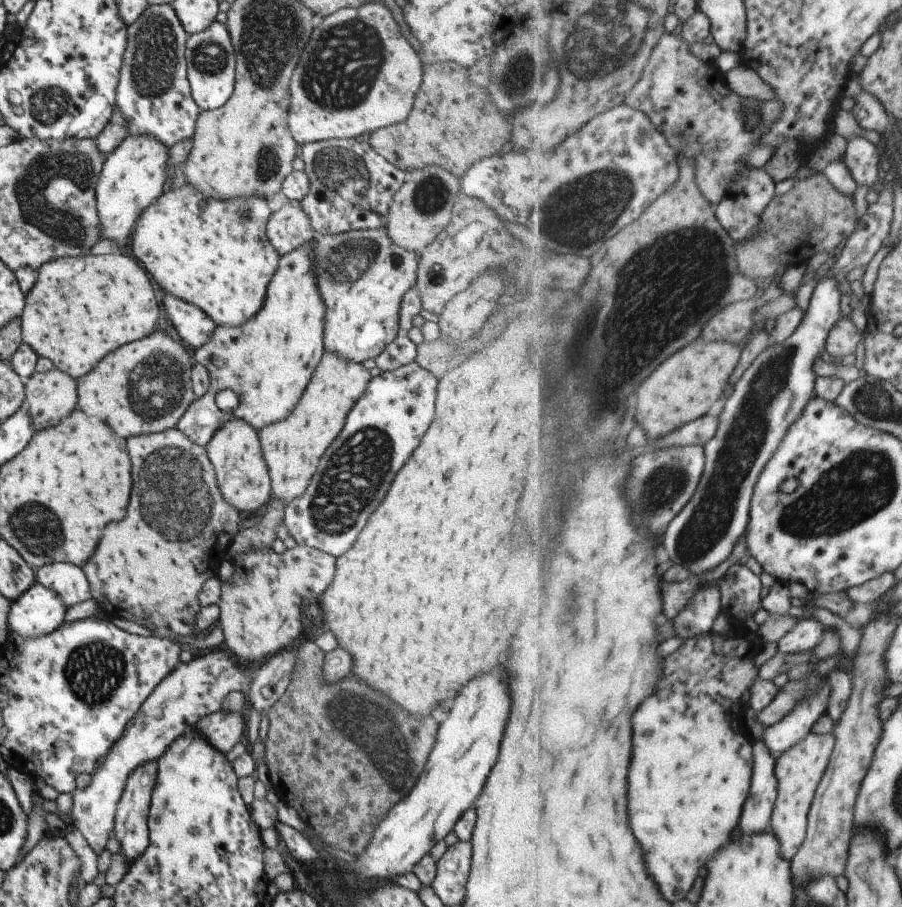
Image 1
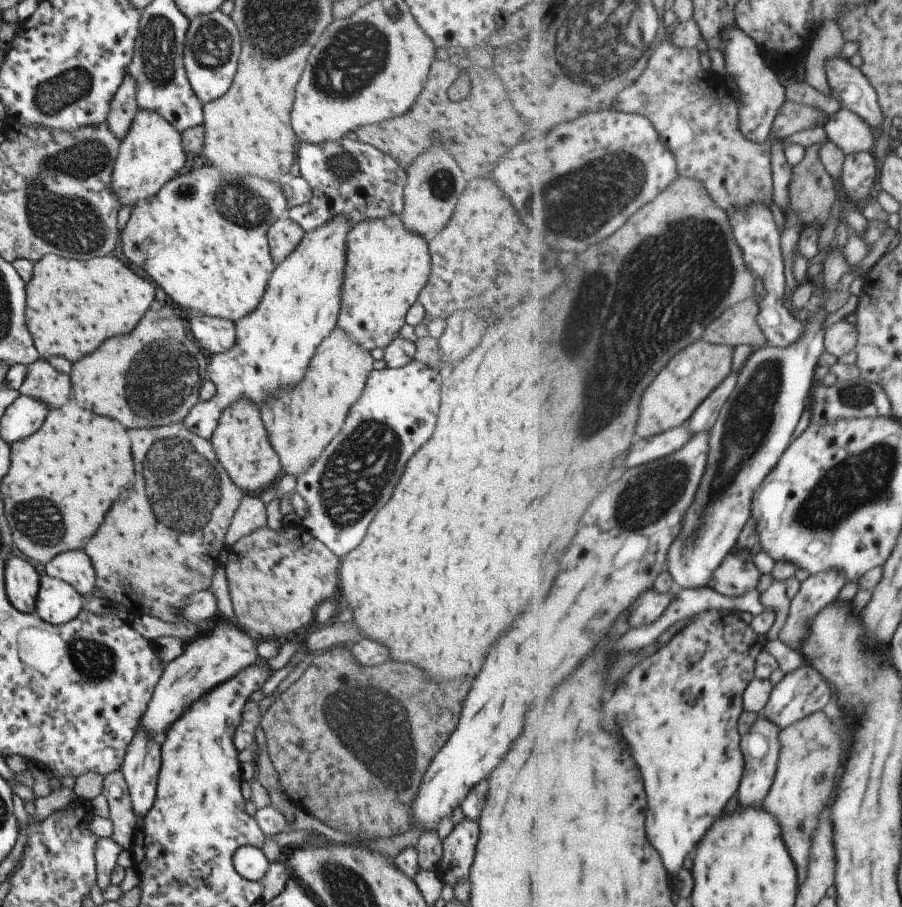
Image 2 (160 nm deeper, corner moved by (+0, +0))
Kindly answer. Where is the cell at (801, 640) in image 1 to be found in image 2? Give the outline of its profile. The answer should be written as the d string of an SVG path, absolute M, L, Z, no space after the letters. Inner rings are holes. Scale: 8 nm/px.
M829 569L809 575L800 583L798 593L792 598L791 614L783 627L780 640L797 652L803 636L807 634L807 622L829 602L839 598L848 576L839 569Z

